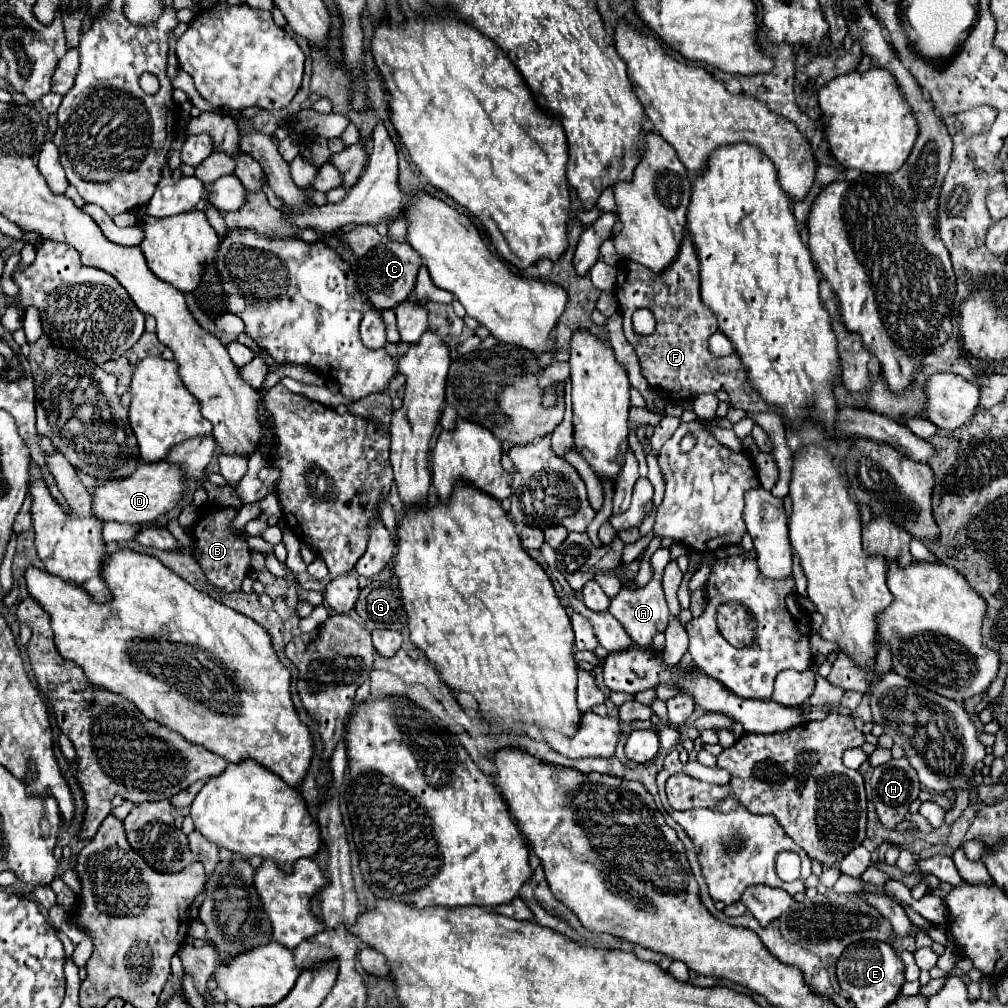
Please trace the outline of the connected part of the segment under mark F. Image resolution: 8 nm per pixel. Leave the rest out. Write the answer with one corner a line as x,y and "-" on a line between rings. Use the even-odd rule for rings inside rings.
685,232
675,260
663,272
651,272
649,268
629,260
619,262
615,296
623,314
623,332
641,360
643,376
653,388
669,390
675,400
693,400
703,392
717,392
723,388
733,408
741,408
745,412
769,410
765,400
761,400
761,396
757,396
757,392
749,386
745,368
735,354
729,358
713,358
709,354
707,340
715,332
715,316
701,302
699,260
697,250
689,240
689,232
-
639,308
651,310
657,320
655,332
649,336
639,336
633,330
631,314

